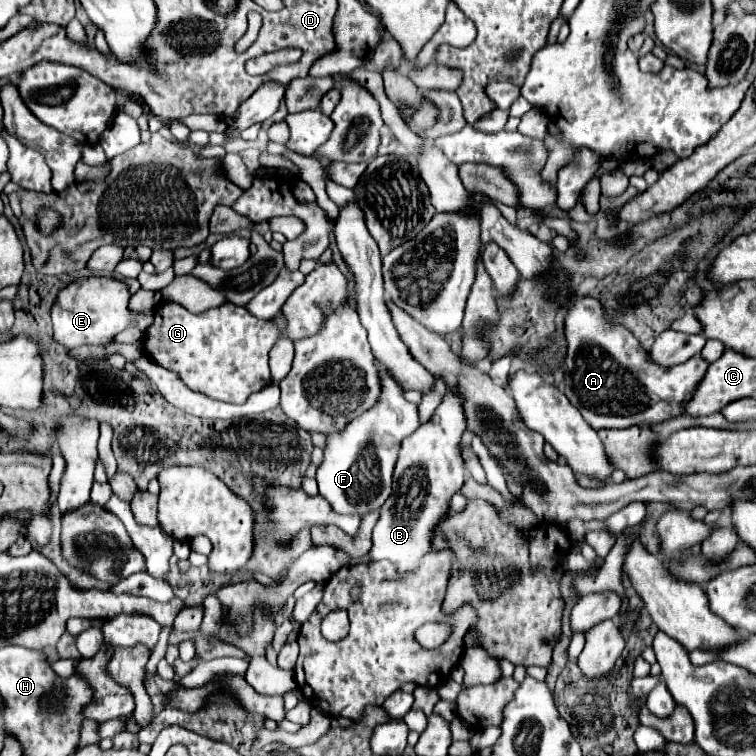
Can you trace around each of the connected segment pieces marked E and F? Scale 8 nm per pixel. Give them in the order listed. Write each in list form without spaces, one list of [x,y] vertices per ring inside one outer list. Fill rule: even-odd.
[[[106,277],[80,279],[80,281],[60,289],[56,303],[52,307],[54,339],[68,349],[74,349],[80,345],[106,347],[114,341],[114,335],[126,331],[133,321],[144,333],[153,323],[154,315],[132,312],[128,309],[130,297],[126,283],[122,283],[118,279],[106,279]]]
[[[382,367],[380,369],[380,379],[382,379],[382,395],[378,403],[370,409],[364,411],[364,415],[354,417],[346,427],[334,435],[326,437],[326,447],[324,447],[324,459],[316,471],[316,481],[320,487],[320,493],[324,499],[330,501],[332,509],[340,515],[366,515],[372,509],[380,509],[382,503],[390,497],[392,491],[392,471],[394,463],[398,459],[398,449],[404,437],[412,435],[420,427],[420,415],[418,407],[410,401],[404,399],[404,389],[398,381],[392,379],[392,375]]]

